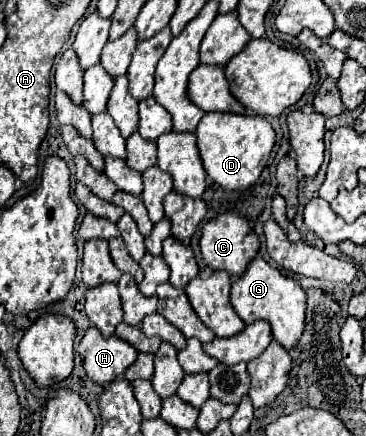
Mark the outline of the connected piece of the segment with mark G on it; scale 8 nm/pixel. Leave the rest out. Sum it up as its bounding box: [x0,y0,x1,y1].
[230,256,306,350]

